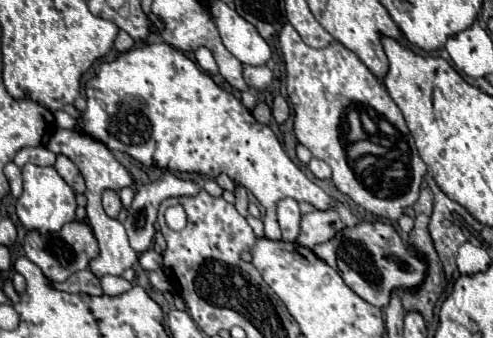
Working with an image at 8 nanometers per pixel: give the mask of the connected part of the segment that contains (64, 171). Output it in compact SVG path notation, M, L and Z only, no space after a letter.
M57 155L55 169L57 169L57 173L59 173L77 193L83 193L83 191L85 191L85 181L83 181L79 169L73 165L73 161L69 161L69 157Z

